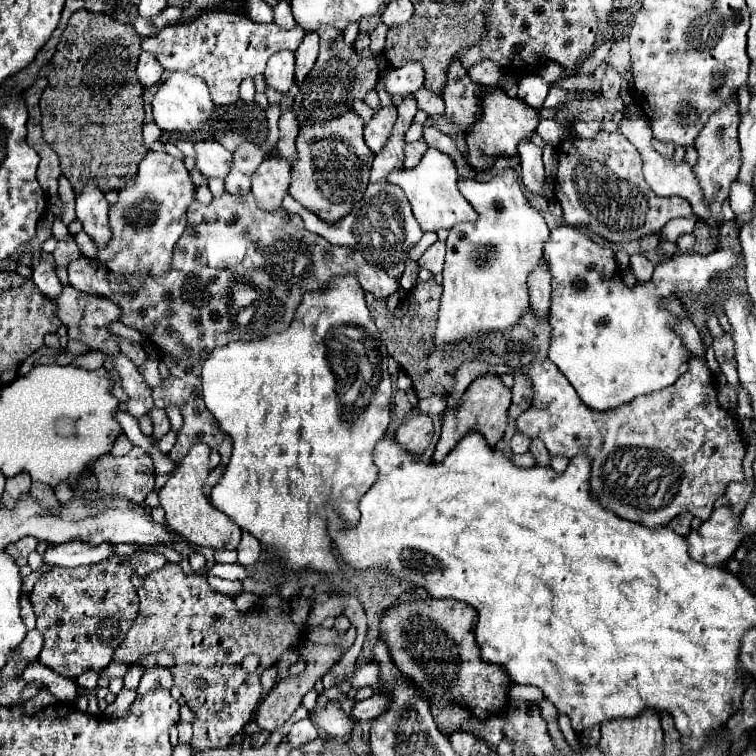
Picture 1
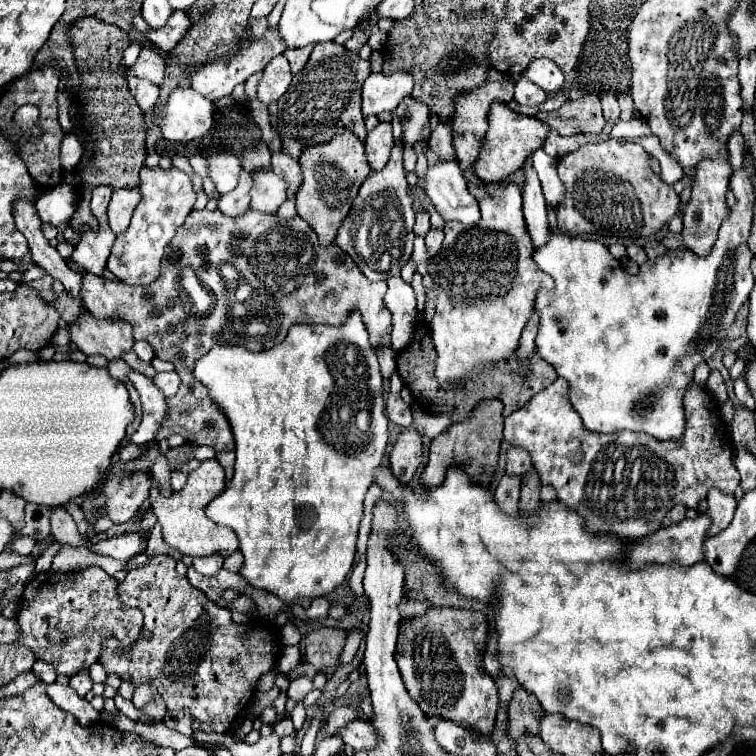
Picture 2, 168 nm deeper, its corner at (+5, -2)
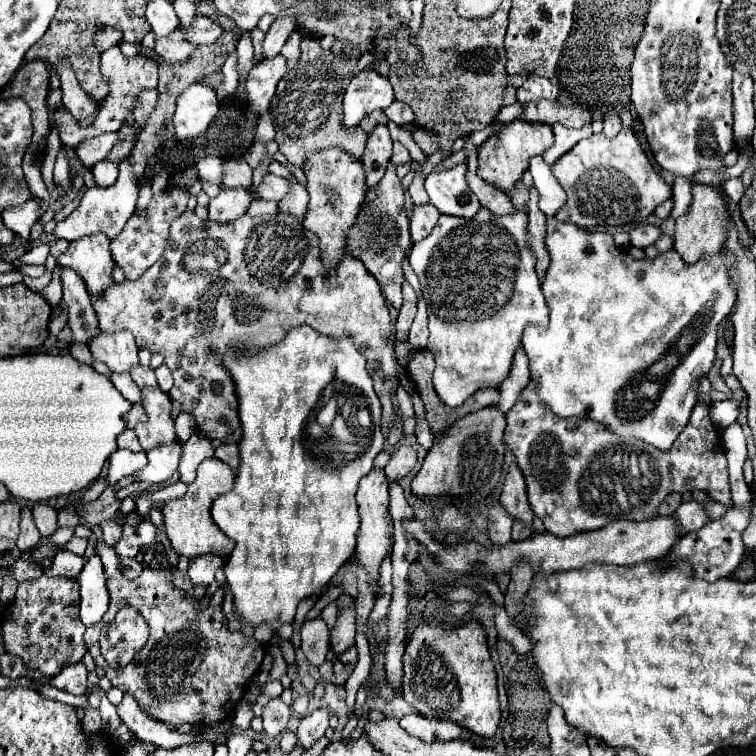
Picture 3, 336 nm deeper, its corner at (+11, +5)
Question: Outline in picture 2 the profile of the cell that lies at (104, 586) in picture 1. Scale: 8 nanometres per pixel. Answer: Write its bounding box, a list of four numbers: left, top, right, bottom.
[18,567,143,675]

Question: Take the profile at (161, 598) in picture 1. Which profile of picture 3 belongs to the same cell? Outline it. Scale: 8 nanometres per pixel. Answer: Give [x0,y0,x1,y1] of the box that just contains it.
[84,562,266,726]

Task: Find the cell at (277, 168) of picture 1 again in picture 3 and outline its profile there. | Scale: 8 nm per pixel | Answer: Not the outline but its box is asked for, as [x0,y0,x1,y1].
[254,174,290,202]

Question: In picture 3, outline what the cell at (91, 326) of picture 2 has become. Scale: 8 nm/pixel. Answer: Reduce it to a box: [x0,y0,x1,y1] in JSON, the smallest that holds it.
[88,330,138,374]

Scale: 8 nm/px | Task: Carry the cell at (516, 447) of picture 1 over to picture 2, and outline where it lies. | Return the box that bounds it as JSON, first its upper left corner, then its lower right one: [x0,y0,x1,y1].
[506,447,532,477]

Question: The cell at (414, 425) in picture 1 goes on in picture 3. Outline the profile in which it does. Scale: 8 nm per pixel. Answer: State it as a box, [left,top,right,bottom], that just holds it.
[384,446,416,482]

